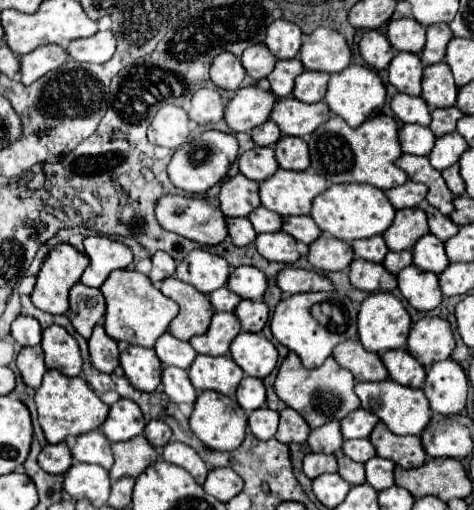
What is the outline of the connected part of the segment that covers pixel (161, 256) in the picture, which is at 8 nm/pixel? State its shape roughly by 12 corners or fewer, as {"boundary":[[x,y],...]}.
{"boundary":[[157,251],[149,279],[159,287],[175,273],[177,263],[165,251]]}

